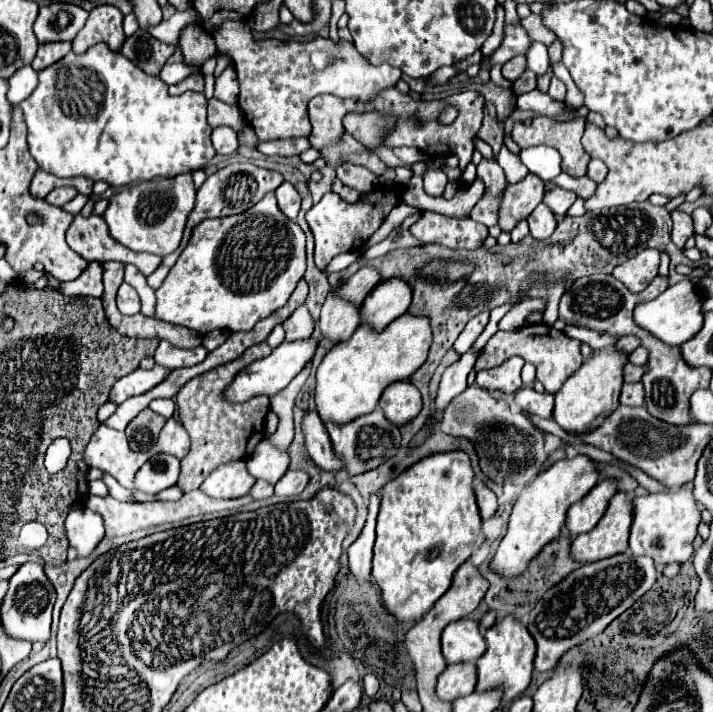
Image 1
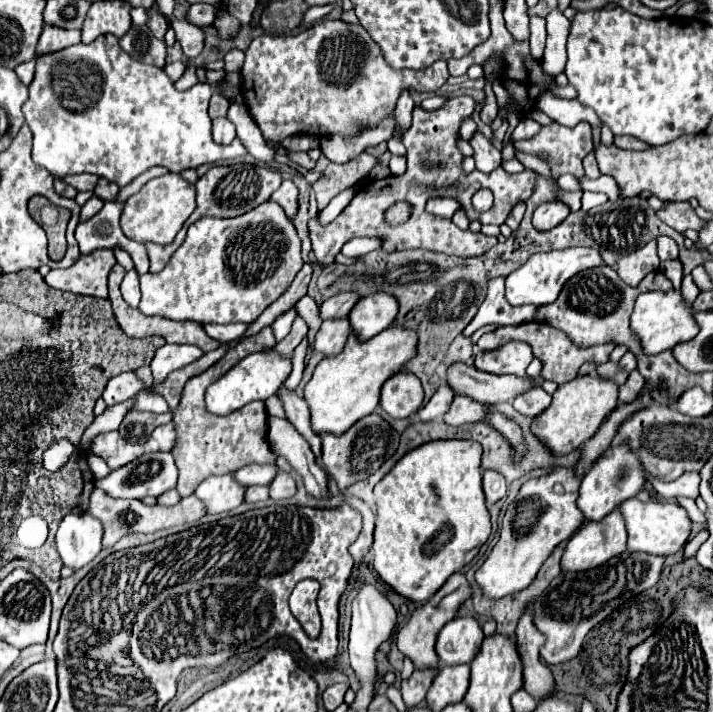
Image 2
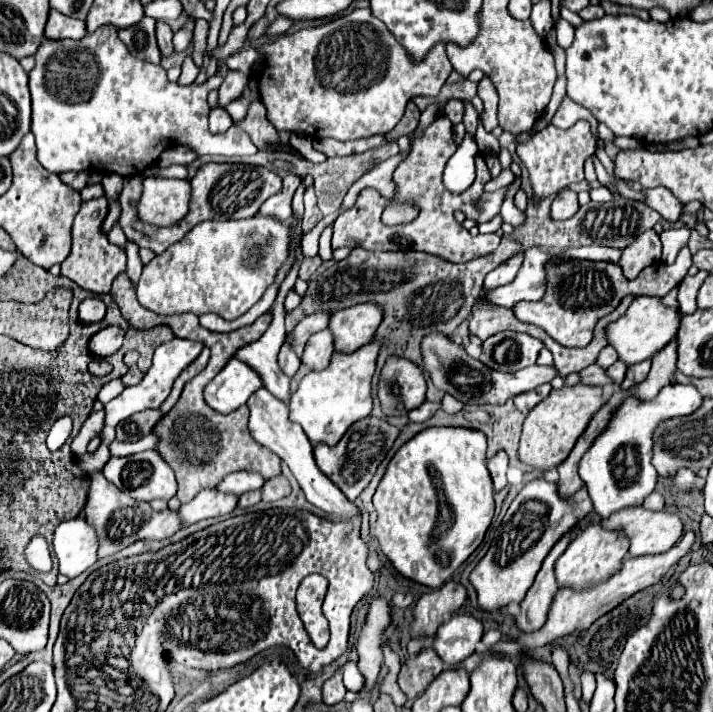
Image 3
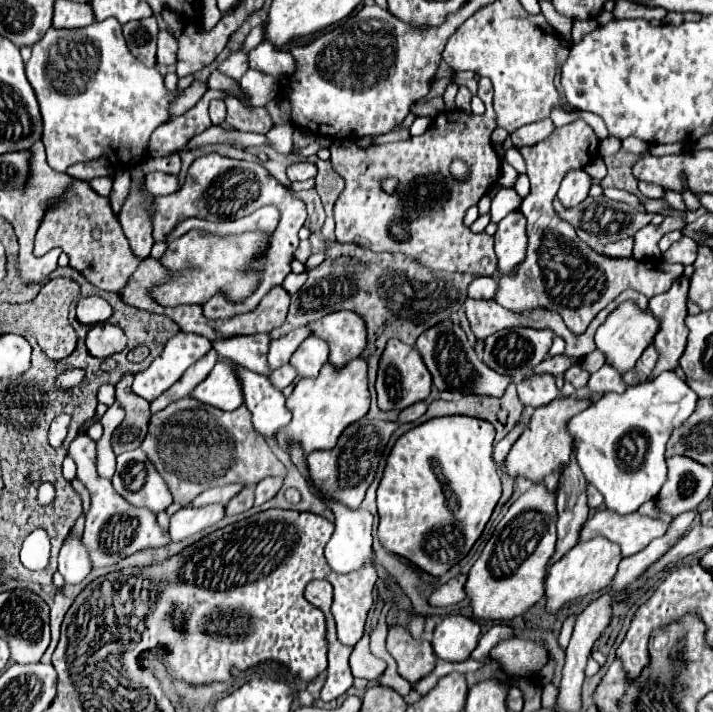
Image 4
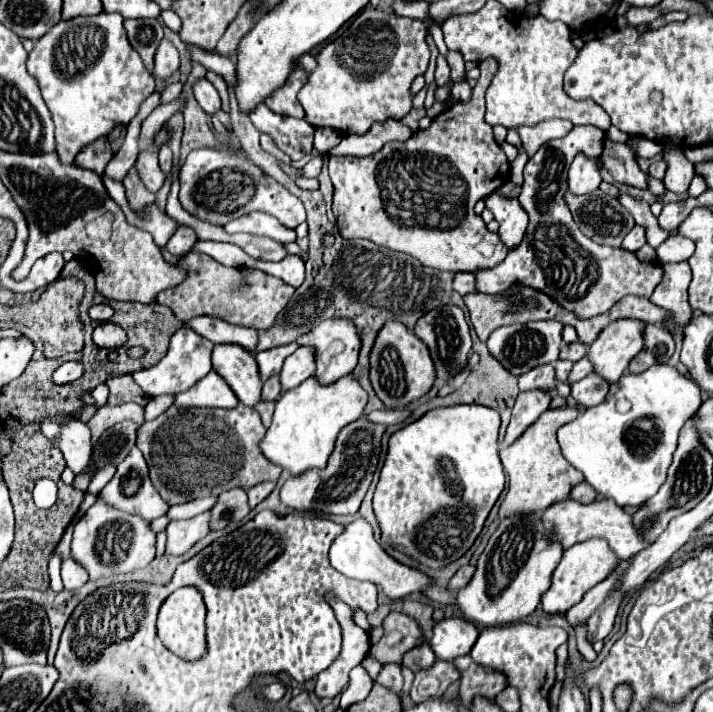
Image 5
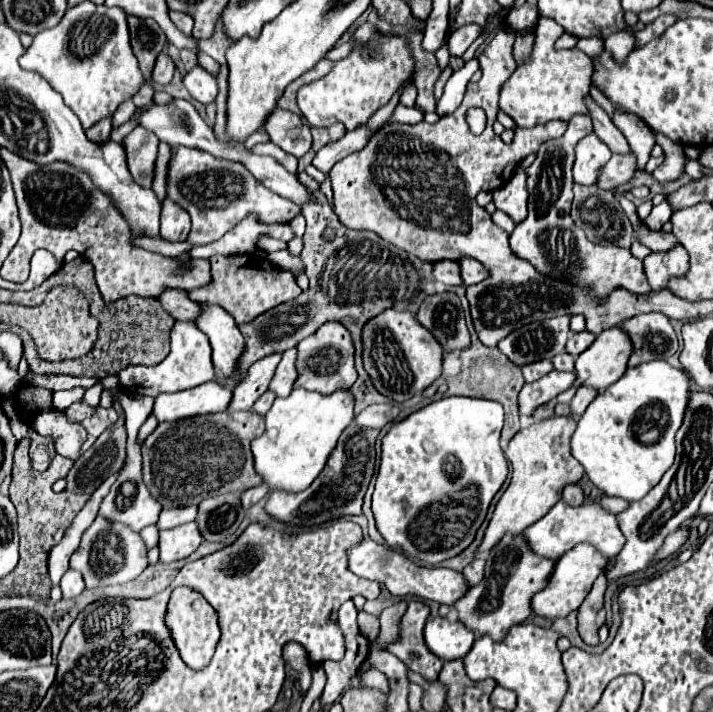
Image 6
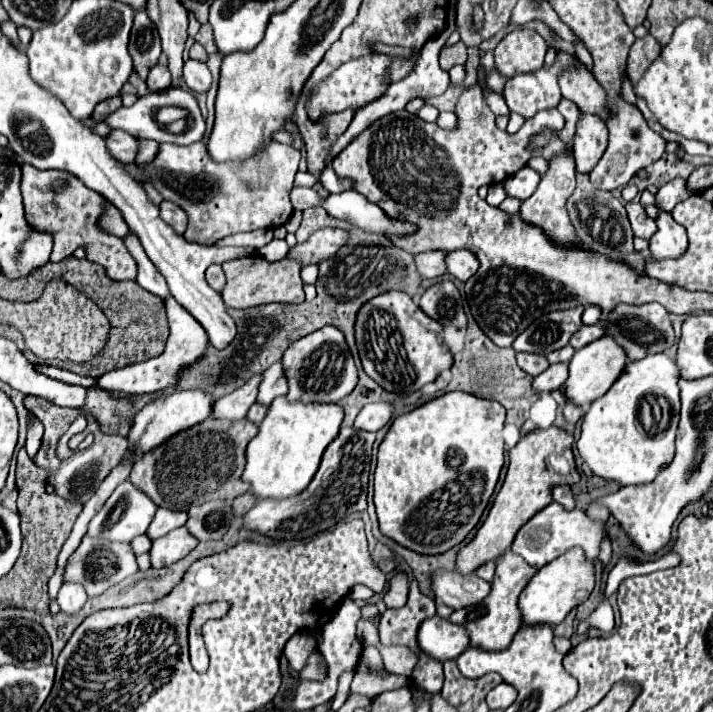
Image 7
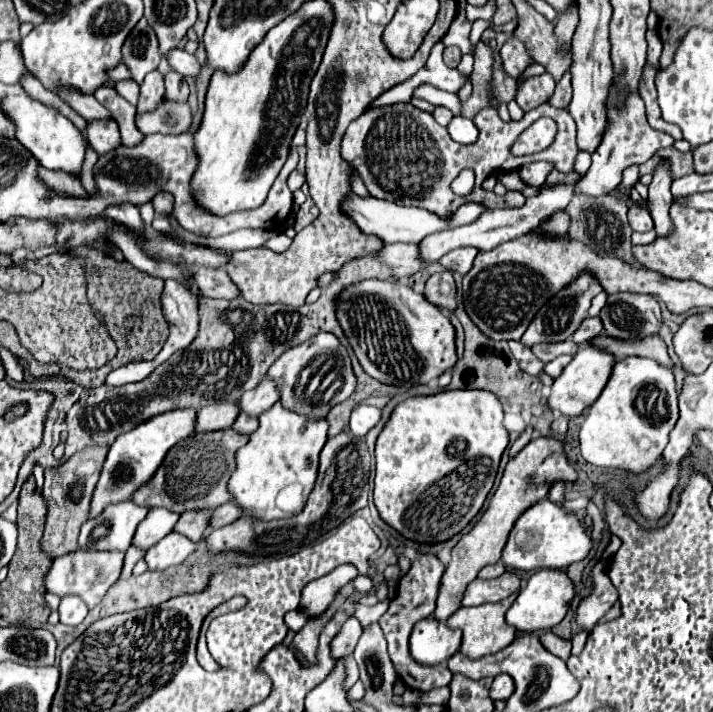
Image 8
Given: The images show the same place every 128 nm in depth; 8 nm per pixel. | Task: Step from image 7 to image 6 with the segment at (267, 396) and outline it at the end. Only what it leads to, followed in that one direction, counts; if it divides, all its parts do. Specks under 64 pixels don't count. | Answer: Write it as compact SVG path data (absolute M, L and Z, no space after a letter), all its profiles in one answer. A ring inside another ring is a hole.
M296 348L284 352L282 362L278 364L276 374L274 374L272 382L270 382L270 390L276 392L276 396L288 396L288 394L292 392L294 382L296 382L296 378L298 378L296 356L298 356L298 350L296 350Z

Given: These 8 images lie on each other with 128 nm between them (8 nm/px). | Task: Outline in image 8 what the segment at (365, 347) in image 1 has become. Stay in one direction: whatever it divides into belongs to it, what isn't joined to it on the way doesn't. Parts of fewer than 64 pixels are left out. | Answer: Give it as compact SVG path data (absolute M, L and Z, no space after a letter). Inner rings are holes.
M280 402L260 414L260 426L246 446L236 452L236 472L228 482L234 502L262 520L286 518L300 512L316 482L318 454L328 440L328 420L308 420L290 412Z

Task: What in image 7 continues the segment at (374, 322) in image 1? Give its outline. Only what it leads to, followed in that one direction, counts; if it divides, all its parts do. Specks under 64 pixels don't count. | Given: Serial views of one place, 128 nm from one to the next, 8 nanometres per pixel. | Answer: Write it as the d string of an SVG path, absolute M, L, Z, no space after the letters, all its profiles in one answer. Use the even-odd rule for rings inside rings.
M324 326L290 344L290 348L282 356L282 362L290 386L288 392L290 400L340 402L344 396L348 396L354 390L358 382L352 354L348 350L344 334L336 326Z

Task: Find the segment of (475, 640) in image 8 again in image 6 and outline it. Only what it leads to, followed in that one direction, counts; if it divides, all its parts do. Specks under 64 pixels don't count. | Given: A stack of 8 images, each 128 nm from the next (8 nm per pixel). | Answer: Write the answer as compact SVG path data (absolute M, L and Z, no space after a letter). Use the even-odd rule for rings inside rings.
M504 534L504 538L490 550L482 582L472 586L454 604L454 608L458 610L458 620L468 626L476 636L490 636L492 640L502 640L512 626L522 624L532 614L532 596L548 584L554 566L556 560L530 554L530 546L526 546L524 534Z

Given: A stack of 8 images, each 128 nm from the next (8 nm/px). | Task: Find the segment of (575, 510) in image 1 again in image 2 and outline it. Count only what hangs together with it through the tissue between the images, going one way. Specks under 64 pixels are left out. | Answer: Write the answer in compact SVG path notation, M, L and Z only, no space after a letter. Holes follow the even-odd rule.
M616 446L608 448L586 472L582 484L580 484L580 496L578 496L578 508L584 514L584 520L602 520L606 514L610 514L618 504L622 504L628 498L634 498L642 486L644 486L644 468L638 462L638 456L628 450L628 446Z

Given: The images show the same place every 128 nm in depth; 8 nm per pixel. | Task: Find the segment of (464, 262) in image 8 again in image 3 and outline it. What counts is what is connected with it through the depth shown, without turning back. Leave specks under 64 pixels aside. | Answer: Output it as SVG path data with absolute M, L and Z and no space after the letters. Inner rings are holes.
M586 120L576 122L568 130L560 130L556 126L546 126L544 130L536 132L530 140L518 144L518 156L522 164L530 172L530 180L534 186L534 194L538 198L550 196L558 192L560 188L568 186L570 182L582 182L584 180L584 160L592 156L596 150L596 138L592 134L592 128ZM682 246L682 252L678 252L678 258L674 264L652 264L644 268L636 280L626 280L622 276L622 270L618 264L610 262L560 262L548 266L548 288L546 296L540 302L518 302L512 310L514 316L520 322L530 322L534 326L540 326L546 330L558 344L568 348L582 348L588 342L592 342L594 326L600 318L614 312L620 300L628 294L632 296L664 296L674 286L682 282L682 278L688 274L688 268L692 264L688 246Z

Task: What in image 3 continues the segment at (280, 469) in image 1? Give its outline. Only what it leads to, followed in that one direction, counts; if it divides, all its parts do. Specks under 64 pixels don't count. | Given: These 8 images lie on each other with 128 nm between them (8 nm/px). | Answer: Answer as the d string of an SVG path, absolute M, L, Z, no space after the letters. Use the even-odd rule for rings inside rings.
M234 472L234 474L228 474L222 482L220 482L220 490L222 492L230 492L230 494L244 494L244 492L250 492L250 490L258 490L264 486L266 480L262 480L262 476L258 472Z

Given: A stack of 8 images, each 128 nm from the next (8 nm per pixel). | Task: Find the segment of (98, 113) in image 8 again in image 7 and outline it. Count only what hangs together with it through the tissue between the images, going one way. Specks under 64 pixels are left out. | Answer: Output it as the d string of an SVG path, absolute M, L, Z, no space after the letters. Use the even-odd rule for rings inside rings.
M170 88L170 90L162 90L162 92L154 92L154 94L142 96L142 98L138 98L138 100L134 102L134 106L130 106L130 108L120 108L120 110L116 110L114 114L110 114L110 116L106 118L106 124L112 126L112 128L122 128L122 130L130 132L130 134L136 136L136 138L150 138L150 140L156 140L156 142L172 142L172 144L194 144L194 142L202 140L204 134L206 134L206 122L204 122L202 114L200 114L200 108L198 108L196 98L192 96L192 92L180 90L180 88ZM164 106L186 108L186 110L190 112L190 118L192 118L194 124L188 126L186 132L182 132L182 134L172 134L172 132L168 132L168 130L162 128L162 126L158 124L158 120L156 120L156 112L158 112L160 108L164 108Z

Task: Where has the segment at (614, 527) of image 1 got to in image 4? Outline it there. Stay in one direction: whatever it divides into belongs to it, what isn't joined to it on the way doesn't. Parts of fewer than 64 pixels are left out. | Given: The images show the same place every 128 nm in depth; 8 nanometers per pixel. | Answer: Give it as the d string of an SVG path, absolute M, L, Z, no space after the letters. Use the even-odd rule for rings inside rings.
M594 538L588 542L578 542L570 552L566 552L548 570L548 578L546 578L546 608L548 608L548 612L558 612L566 602L578 598L578 596L586 596L590 592L608 588L610 582L614 580L620 560L622 560L622 554L618 550L618 544L610 542L608 538Z

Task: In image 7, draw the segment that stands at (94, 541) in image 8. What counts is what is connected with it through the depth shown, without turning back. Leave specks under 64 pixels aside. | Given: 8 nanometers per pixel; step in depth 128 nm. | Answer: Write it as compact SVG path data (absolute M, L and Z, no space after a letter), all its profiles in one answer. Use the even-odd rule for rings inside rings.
M126 480L112 492L112 496L106 500L102 510L92 518L88 536L130 542L132 538L136 538L148 530L148 526L156 514L156 508L158 506L146 494L142 494L142 490L138 490L130 480ZM120 502L126 502L124 510L120 514L120 520L114 524L108 524L110 512Z

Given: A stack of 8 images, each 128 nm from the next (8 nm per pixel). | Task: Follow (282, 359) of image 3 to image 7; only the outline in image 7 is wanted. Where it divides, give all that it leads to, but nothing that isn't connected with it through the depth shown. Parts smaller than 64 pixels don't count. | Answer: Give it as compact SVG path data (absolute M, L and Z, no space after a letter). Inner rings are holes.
M254 402L252 408L248 410L248 418L250 418L254 424L260 424L260 422L264 420L266 412L268 412L268 406L262 406L260 402Z

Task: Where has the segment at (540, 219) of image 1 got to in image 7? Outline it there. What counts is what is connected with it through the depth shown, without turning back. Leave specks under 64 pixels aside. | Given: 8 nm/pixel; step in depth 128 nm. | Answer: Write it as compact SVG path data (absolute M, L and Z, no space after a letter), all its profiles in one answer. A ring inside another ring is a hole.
M580 114L580 122L574 136L574 160L576 172L590 174L590 170L598 164L604 150L608 146L608 128L594 114Z

